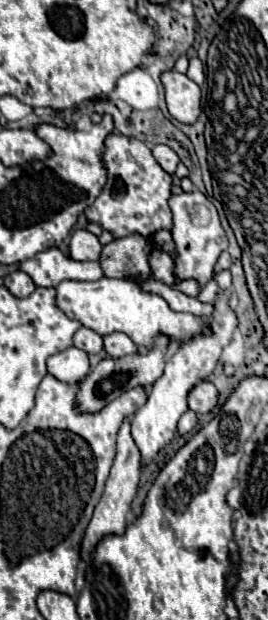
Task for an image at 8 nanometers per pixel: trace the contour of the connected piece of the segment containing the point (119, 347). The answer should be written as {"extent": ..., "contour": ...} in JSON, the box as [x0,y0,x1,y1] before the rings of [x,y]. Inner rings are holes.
{"extent":[103,333,137,359],"contour":[[[111,333],[111,335],[105,335],[105,337],[103,337],[103,345],[105,345],[107,355],[113,357],[113,359],[137,351],[135,343],[133,343],[127,335],[123,335],[123,333]]]}

